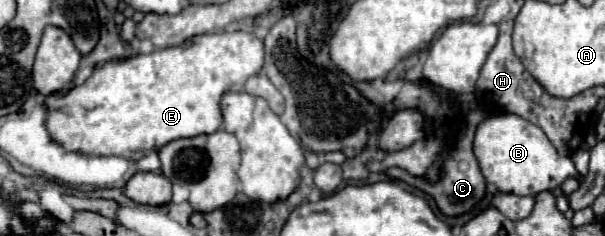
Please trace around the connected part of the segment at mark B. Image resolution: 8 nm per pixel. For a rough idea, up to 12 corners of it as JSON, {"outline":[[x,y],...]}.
{"outline":[[478,125],[474,155],[502,193],[558,191],[582,175],[538,125]]}

